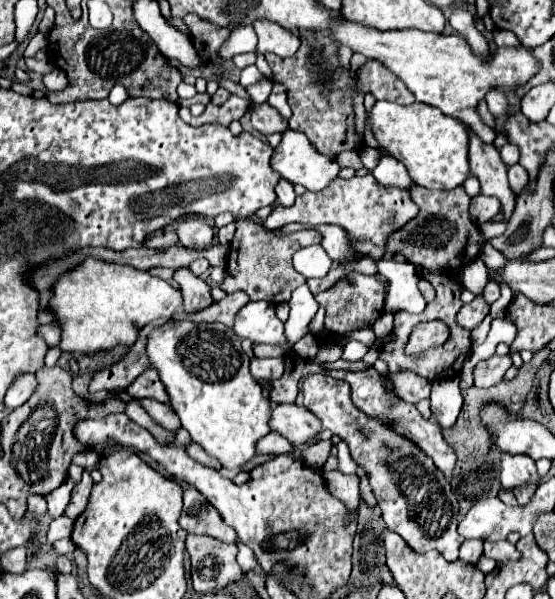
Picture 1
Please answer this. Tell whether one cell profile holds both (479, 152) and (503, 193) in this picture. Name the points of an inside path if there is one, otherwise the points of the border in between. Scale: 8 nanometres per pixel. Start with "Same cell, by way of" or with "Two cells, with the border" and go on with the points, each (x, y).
Same cell, by way of (491, 173)

